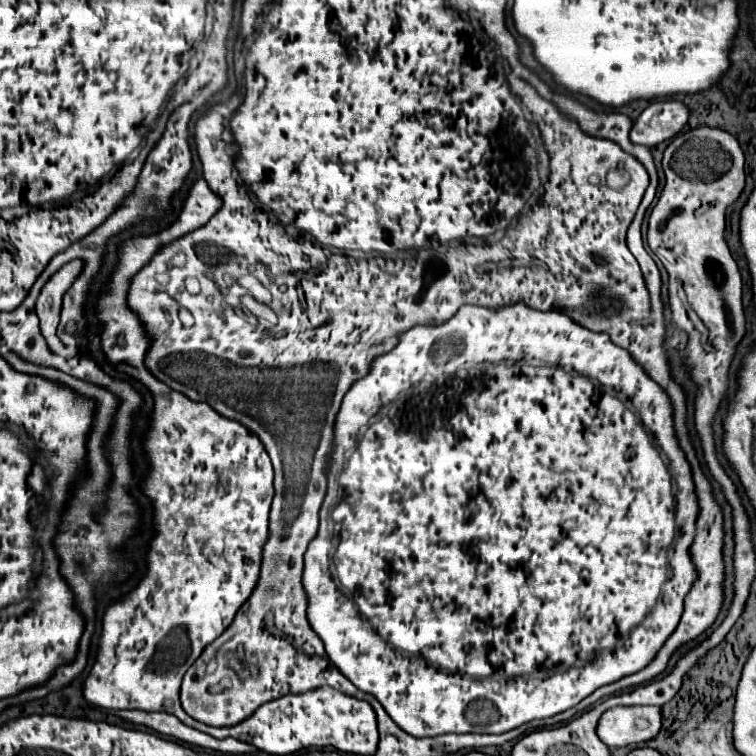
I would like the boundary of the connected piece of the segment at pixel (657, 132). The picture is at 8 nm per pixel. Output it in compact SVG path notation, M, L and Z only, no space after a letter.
M655 101L635 121L629 133L631 143L653 147L675 137L687 123L689 111L681 101Z

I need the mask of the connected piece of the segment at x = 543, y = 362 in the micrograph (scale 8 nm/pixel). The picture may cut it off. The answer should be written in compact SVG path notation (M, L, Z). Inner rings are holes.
M513 303L495 309L463 305L445 323L431 327L417 325L403 331L397 339L397 347L379 355L371 363L369 373L351 385L341 403L335 421L335 441L327 471L327 495L319 511L317 537L305 553L303 589L307 593L307 619L311 629L323 641L331 663L347 679L351 677L349 681L357 689L375 695L389 717L413 737L439 737L445 733L507 733L533 719L553 717L577 705L597 687L615 683L617 679L645 669L655 659L667 637L677 629L683 615L685 593L689 593L697 581L697 567L689 547L695 537L699 503L691 465L677 441L673 403L669 403L671 399L665 389L645 373L629 351L617 347L609 335L595 333L575 323L565 313L543 313L527 303ZM617 393L625 395L625 399L633 403L633 409L629 409ZM361 425L367 427L363 435ZM661 451L667 457L669 467L661 457ZM673 479L677 481L677 517ZM334 531L339 535L337 547L332 542ZM333 549L339 587L345 589L349 597L337 589L336 581L329 575ZM663 585L667 585L665 595ZM399 655L401 659L413 659L413 667L403 661L395 663Z

